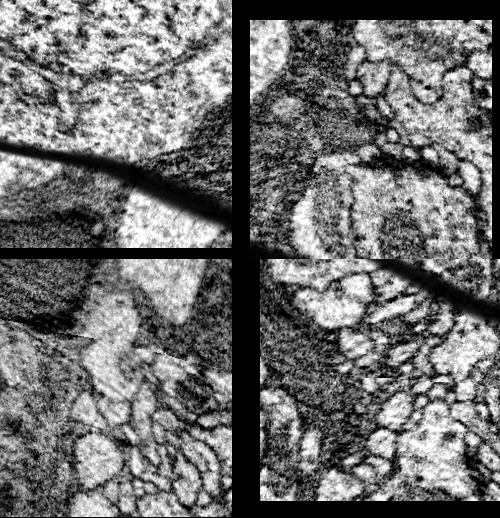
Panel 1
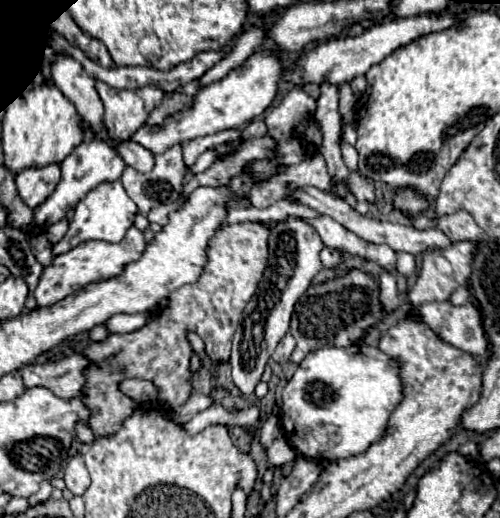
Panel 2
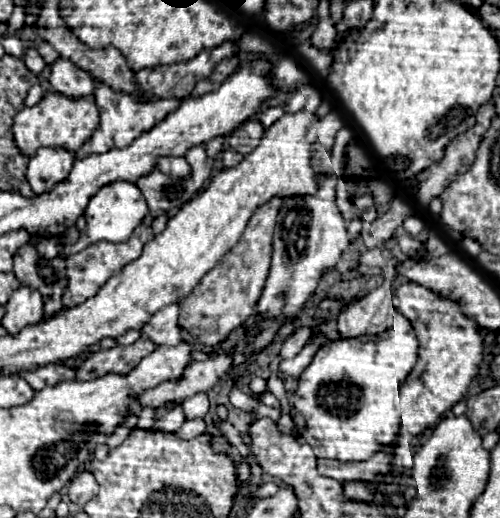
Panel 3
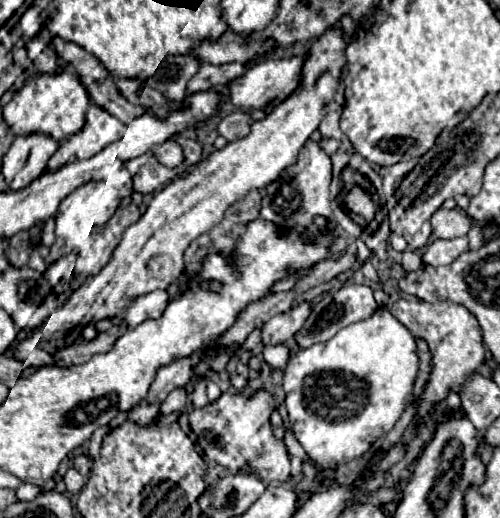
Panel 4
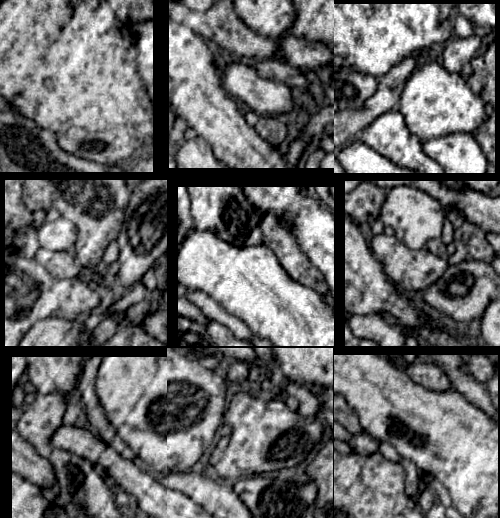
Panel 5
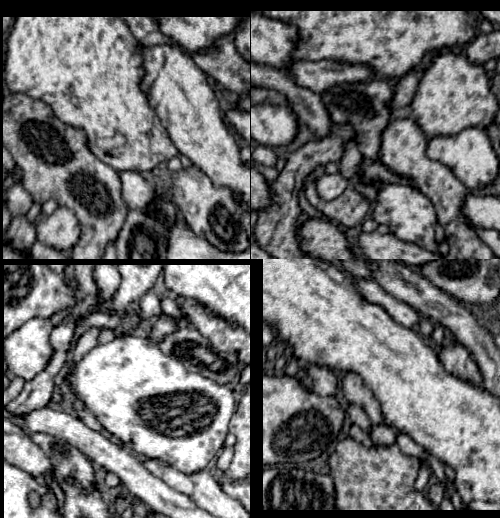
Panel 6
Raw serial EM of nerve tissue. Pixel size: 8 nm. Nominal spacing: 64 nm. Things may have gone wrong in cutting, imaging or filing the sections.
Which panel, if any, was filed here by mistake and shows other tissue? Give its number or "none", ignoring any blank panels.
1

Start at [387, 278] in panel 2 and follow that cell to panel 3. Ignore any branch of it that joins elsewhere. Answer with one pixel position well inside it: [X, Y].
[378, 311]

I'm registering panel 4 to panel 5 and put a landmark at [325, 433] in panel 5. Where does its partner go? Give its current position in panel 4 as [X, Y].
[176, 420]

